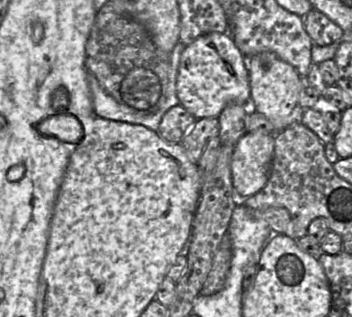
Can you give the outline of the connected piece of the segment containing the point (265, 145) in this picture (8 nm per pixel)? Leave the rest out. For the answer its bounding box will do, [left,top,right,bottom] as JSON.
[231,132,274,199]

